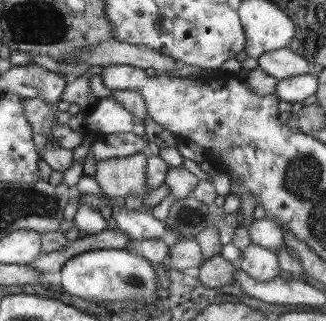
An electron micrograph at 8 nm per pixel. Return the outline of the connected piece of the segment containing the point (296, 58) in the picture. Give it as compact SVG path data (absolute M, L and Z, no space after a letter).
M278 49L262 53L256 59L256 67L275 79L285 79L308 73L310 64L293 49Z

